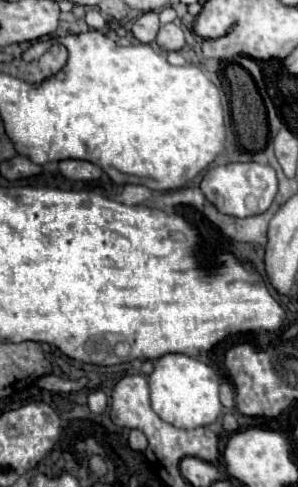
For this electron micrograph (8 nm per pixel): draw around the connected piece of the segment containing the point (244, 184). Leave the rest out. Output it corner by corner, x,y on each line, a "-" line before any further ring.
231,162
231,164
225,164
225,166
211,168
203,176
199,188
205,194
205,198
221,214
245,218
245,216
263,214
271,206
271,202
273,202
273,198
277,194
277,176
275,176
275,170
271,166
265,166
265,164
257,164
257,162

